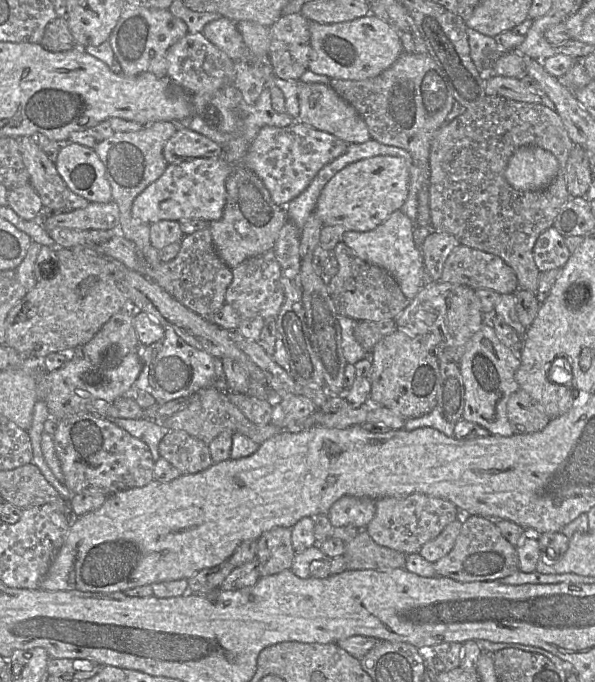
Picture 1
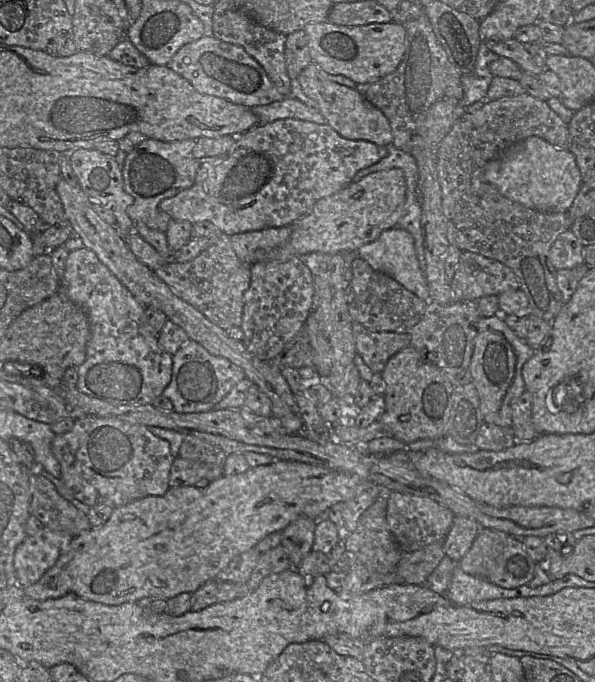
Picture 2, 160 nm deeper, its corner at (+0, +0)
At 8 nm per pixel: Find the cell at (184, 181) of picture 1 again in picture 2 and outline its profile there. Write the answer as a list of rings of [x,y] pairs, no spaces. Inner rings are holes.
[[[280,119],[258,124],[235,137],[229,153],[217,163],[200,163],[193,185],[161,201],[159,208],[173,220],[191,224],[209,221],[226,235],[291,226],[306,215],[321,198],[335,194],[353,181],[357,173],[386,157],[386,146],[340,136],[328,124]]]

